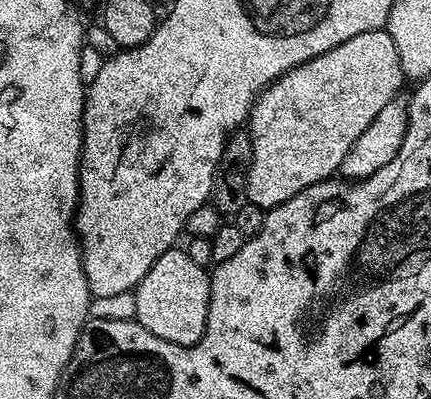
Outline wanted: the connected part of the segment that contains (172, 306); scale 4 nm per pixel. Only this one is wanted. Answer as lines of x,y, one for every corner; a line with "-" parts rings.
183,248
167,249
158,259
158,263
154,263
154,267
150,267
150,271
146,271
146,275
134,290
136,295
135,320
139,321
142,327
146,327
146,331
150,331
153,337
158,338
161,343
196,345
202,339
208,326
211,290
210,273
205,266
194,263
194,259
190,259
190,255

